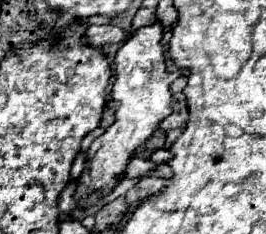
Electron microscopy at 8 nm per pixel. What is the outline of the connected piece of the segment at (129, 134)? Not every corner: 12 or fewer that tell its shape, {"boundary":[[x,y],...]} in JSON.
{"boundary":[[161,23],[115,57],[117,121],[91,145],[91,193],[109,195],[171,113]]}

